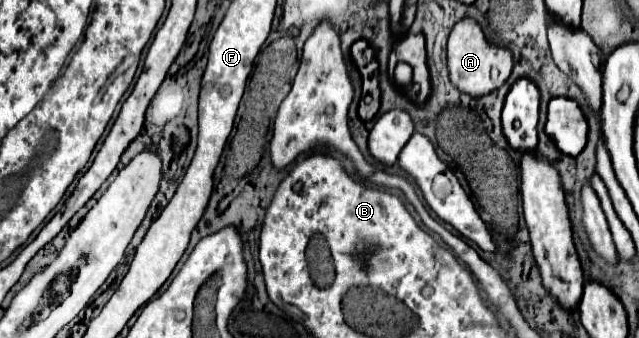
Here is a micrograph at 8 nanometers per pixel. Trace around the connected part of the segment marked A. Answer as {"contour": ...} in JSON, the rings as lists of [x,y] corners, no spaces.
{"contour":[[[462,19],[454,25],[448,37],[448,73],[450,83],[456,89],[472,99],[480,99],[506,83],[512,73],[512,53],[508,49],[490,45],[474,19]]]}

